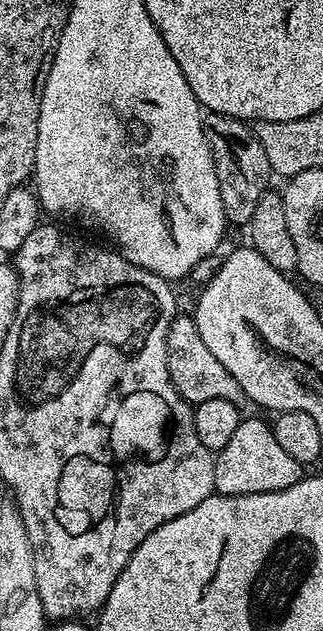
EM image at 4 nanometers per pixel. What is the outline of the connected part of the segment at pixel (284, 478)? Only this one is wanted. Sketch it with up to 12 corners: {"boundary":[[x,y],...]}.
{"boundary":[[239,420],[214,459],[223,497],[279,493],[300,466],[269,424]]}

